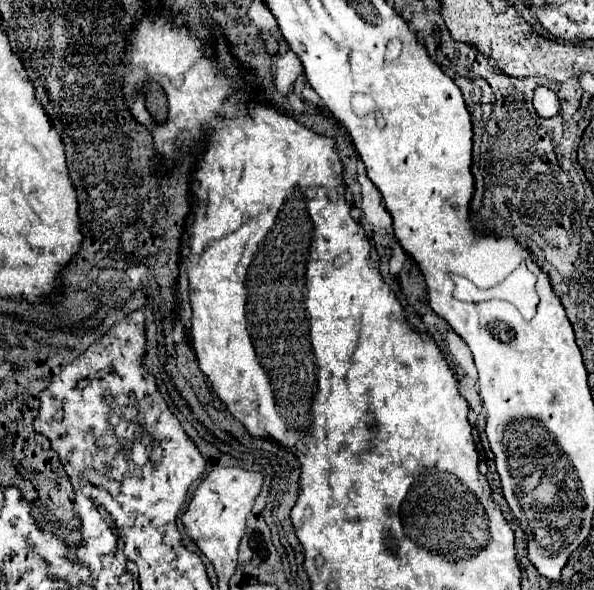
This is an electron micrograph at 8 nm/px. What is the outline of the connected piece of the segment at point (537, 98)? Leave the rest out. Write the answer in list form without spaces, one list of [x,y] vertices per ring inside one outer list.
[[[539,86],[533,96],[533,108],[541,118],[553,118],[559,112],[557,94],[545,86]]]

